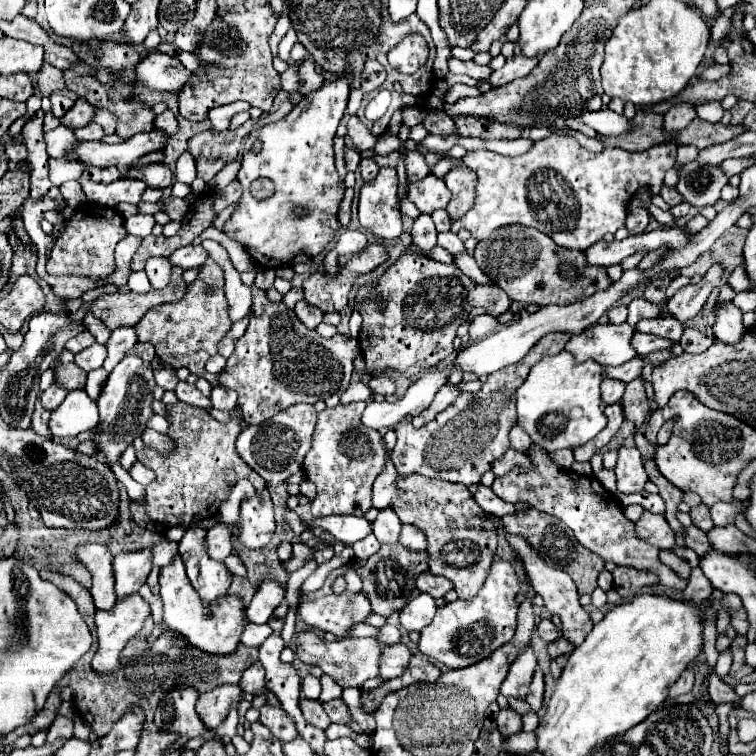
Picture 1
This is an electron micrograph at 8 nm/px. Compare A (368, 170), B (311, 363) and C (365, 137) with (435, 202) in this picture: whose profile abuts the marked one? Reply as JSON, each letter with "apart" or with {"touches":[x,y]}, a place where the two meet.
{"A":"apart","B":"apart","C":"apart"}

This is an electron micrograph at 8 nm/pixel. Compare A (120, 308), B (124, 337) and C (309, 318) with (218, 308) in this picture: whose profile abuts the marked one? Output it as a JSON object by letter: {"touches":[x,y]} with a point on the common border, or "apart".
{"A":{"touches":[161,304]},"B":{"touches":[136,333]},"C":"apart"}

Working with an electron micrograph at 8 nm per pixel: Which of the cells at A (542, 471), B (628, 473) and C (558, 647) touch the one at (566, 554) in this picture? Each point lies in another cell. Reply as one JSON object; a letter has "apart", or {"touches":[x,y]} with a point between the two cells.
{"A":{"touches":[571,531]},"B":"apart","C":"apart"}

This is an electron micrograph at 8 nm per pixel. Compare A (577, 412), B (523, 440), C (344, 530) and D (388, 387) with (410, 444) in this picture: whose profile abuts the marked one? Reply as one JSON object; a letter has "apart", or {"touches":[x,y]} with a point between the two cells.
{"A":{"touches":[525,380]},"B":{"touches":[508,434]},"C":"apart","D":"apart"}

